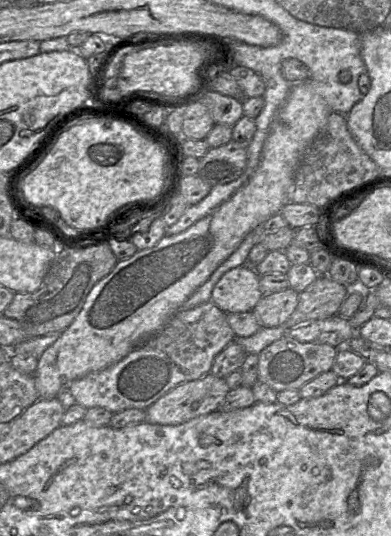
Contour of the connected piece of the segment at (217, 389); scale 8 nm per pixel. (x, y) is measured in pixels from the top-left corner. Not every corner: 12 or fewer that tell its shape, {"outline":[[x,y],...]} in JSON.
{"outline":[[211,373],[182,383],[145,422],[179,425],[217,411],[230,388]]}

